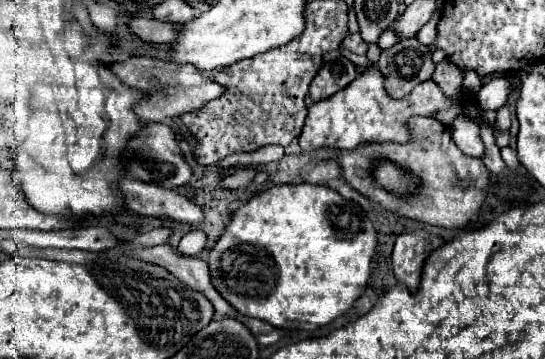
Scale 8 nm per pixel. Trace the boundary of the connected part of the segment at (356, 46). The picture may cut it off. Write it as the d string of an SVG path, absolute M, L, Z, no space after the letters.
M350 34L350 36L344 40L344 46L346 46L350 52L356 52L356 54L366 54L366 50L368 50L368 44L360 38L360 34Z

